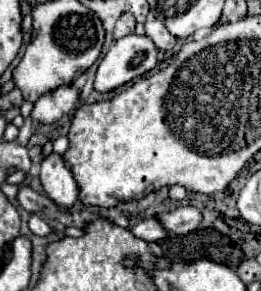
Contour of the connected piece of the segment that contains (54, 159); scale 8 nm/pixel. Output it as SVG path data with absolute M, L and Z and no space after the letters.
M49 153L41 161L39 173L41 185L49 199L59 207L71 207L77 199L77 183L73 179L71 169L65 165L63 157L57 153Z

